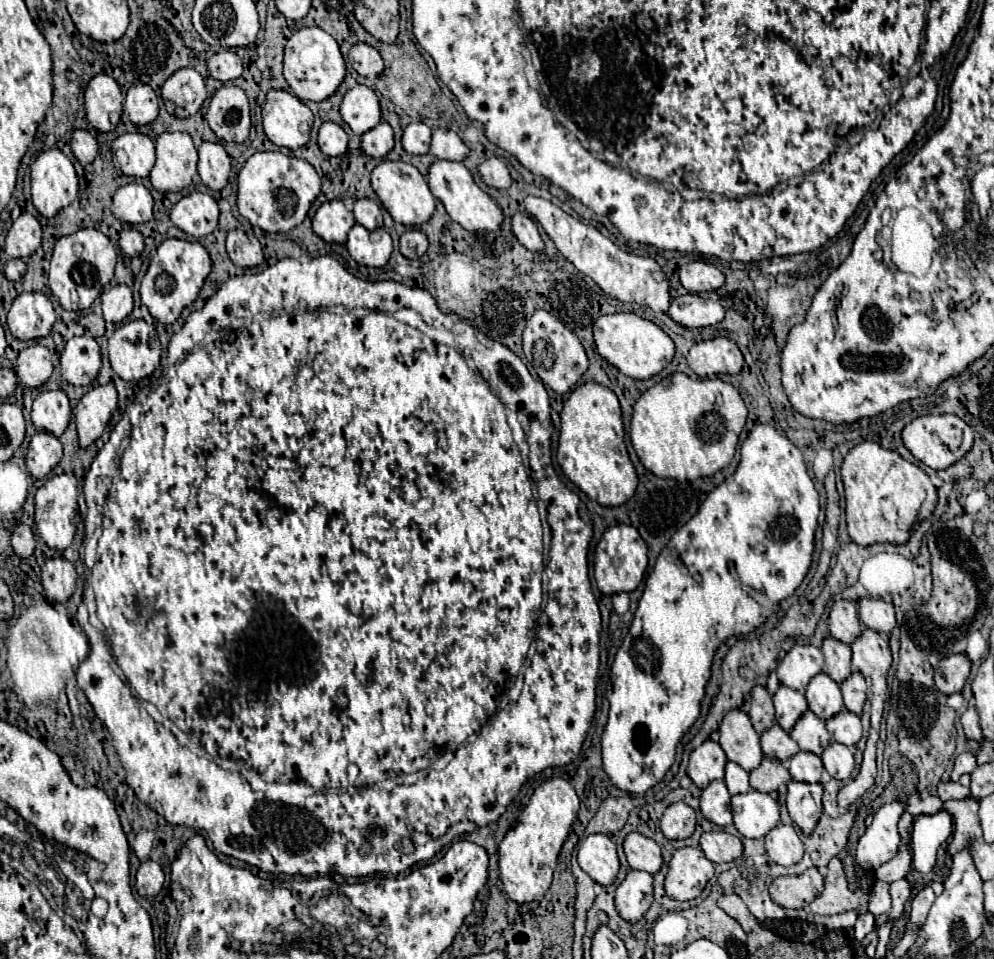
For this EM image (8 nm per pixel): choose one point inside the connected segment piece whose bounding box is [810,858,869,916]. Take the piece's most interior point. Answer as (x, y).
(837, 897)

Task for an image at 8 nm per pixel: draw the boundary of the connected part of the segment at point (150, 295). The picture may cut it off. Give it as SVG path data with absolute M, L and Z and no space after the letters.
M176 238L164 240L158 246L158 252L154 260L150 262L148 272L142 280L142 286L140 286L142 304L148 308L148 312L152 314L156 322L166 324L166 326L174 324L178 316L182 314L182 310L198 298L200 288L206 276L210 274L210 268L212 268L212 260L202 244L188 242L188 240L176 240Z

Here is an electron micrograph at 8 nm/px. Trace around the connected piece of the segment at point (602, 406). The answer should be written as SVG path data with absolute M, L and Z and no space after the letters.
M586 382L578 386L564 402L560 420L562 426L556 460L566 478L590 500L602 506L628 502L636 492L638 476L624 444L622 410L616 394L596 382Z

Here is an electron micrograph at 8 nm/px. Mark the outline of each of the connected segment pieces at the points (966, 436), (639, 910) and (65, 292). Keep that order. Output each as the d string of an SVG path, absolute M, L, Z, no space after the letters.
M940 414L940 416L922 416L912 420L902 430L902 440L916 460L928 464L932 470L944 470L956 464L960 458L964 458L972 450L974 434L972 434L972 428L956 414Z
M630 870L616 890L616 910L626 922L638 922L652 906L652 874Z
M80 228L74 234L62 236L54 244L54 254L50 260L50 290L58 298L64 310L84 310L102 294L110 284L116 266L116 248L114 244L96 228Z

